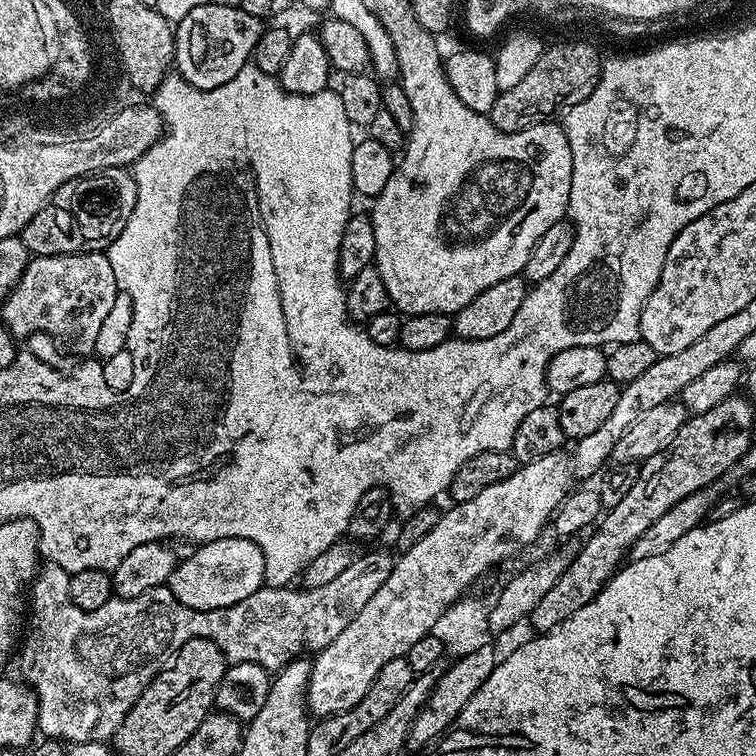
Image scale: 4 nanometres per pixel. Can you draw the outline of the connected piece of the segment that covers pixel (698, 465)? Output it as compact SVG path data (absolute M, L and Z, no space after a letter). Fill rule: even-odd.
M734 394L726 398L726 402L718 402L718 406L713 406L710 410L689 415L682 430L674 434L672 444L639 465L634 486L630 486L630 491L622 497L622 502L618 502L618 506L607 509L601 515L594 531L587 537L589 540L581 546L580 553L577 551L573 555L562 578L558 578L558 582L554 582L554 587L538 601L538 606L534 606L530 624L536 627L537 633L554 630L558 622L566 622L566 618L570 618L574 610L582 610L586 602L593 600L607 586L609 578L620 571L622 565L629 559L634 542L638 542L638 538L642 538L642 533L658 518L662 518L662 514L666 514L666 510L670 510L674 502L682 502L682 498L702 490L706 485L731 473L738 458L742 458L742 454L746 454L746 450L754 442L751 403L753 404L753 401L747 395Z

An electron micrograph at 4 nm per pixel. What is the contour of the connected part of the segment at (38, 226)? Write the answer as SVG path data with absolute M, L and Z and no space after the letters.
M107 168L91 176L79 176L52 195L46 206L26 222L19 238L32 256L69 256L71 252L104 252L126 230L138 198L128 168Z

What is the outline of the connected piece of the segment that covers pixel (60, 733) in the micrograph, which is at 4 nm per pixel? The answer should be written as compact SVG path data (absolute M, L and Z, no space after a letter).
M368 552L365 556L357 555L352 564L346 566L346 570L342 570L342 574L338 574L338 578L333 578L327 586L300 592L295 592L292 586L263 586L236 605L205 612L184 606L176 600L168 586L151 588L146 590L146 594L138 594L138 598L110 599L106 606L98 606L98 610L82 610L72 599L69 569L51 562L45 563L32 581L30 615L18 652L20 668L25 676L23 679L36 694L39 731L49 740L67 742L69 745L111 741L126 714L130 714L134 702L138 702L142 690L146 690L146 686L164 669L178 649L194 638L213 640L222 650L225 661L234 664L254 662L270 674L275 674L290 661L330 646L330 642L334 642L334 638L338 638L338 634L342 634L342 630L346 630L346 626L358 618L362 606L374 598L382 582L390 578L393 563L393 553Z

